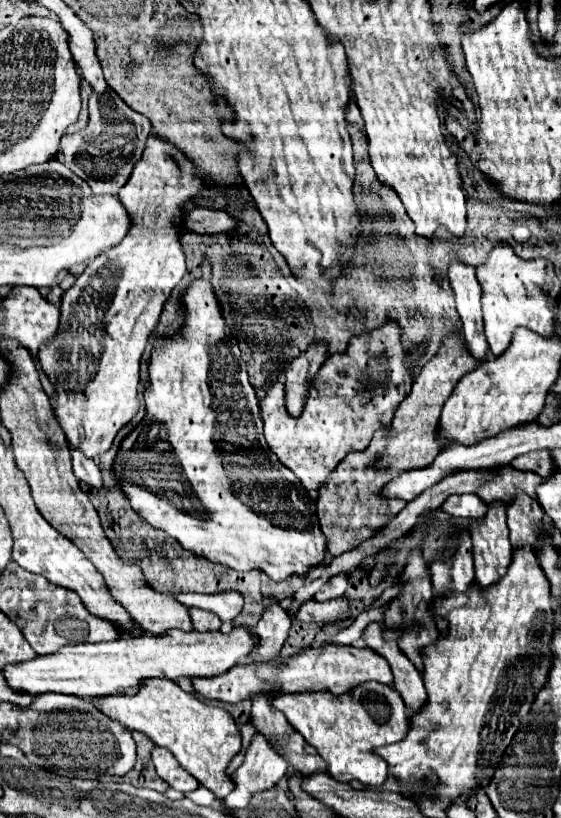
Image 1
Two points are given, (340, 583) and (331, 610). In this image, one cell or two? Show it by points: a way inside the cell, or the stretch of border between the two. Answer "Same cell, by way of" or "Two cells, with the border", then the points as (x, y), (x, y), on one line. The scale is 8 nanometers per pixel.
Two cells, with the border (314, 598), (316, 601), (326, 602), (344, 597)

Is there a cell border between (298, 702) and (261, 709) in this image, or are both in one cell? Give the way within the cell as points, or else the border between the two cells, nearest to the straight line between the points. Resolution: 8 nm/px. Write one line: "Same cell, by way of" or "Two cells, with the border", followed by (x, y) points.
Two cells, with the border (271, 697), (271, 704), (286, 716), (292, 727), (304, 736), (306, 743), (312, 745), (318, 752), (318, 755), (326, 762), (327, 772)

